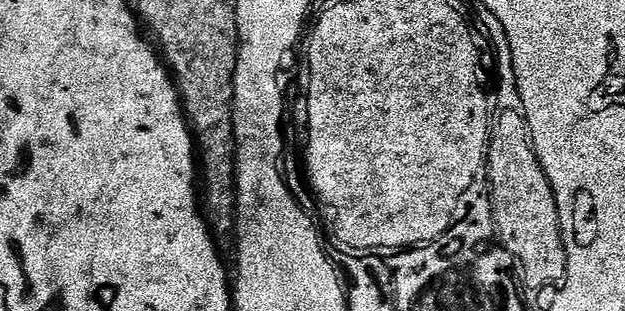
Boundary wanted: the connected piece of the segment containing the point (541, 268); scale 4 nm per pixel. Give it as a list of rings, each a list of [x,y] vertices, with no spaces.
[[[503,107],[503,115],[505,117],[491,131],[495,175],[493,171],[489,179],[489,184],[494,188],[489,202],[493,205],[493,215],[498,227],[503,231],[506,240],[504,247],[522,271],[521,283],[533,289],[547,289],[563,282],[567,275],[567,254],[564,251],[563,231],[560,229],[555,194],[541,169],[535,149],[531,146],[531,133],[523,115],[523,107]]]

